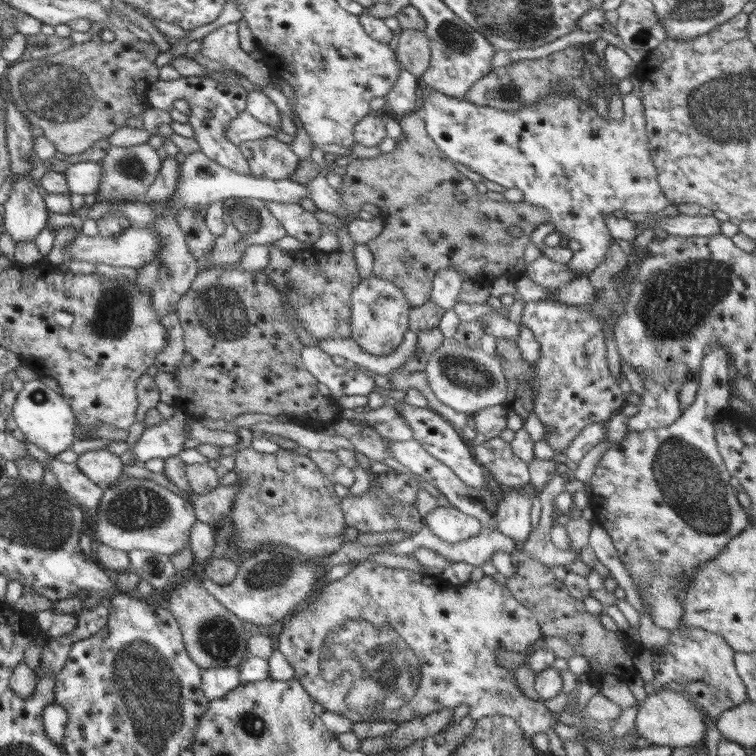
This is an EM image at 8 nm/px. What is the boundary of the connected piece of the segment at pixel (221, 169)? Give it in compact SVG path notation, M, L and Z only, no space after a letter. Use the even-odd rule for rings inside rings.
M202 151L193 152L186 155L181 166L180 177L177 178L176 191L173 202L166 206L174 214L178 214L182 207L194 207L202 205L206 207L219 201L224 202L227 199L252 198L268 202L286 202L290 204L299 204L302 197L307 198L306 186L292 182L292 180L270 180L266 178L255 177L254 175L244 176L238 174L230 168L210 160Z

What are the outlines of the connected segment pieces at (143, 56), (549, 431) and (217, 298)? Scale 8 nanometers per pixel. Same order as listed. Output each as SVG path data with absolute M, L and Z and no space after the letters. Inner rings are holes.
M91 21L90 41L70 46L53 56L42 59L31 59L21 63L10 63L4 76L4 85L10 89L10 99L16 107L26 111L30 124L42 128L45 137L54 144L58 152L65 155L80 154L92 147L98 140L107 139L113 132L126 125L132 116L141 116L151 108L147 99L149 87L159 79L159 68L155 61L160 50L152 44L140 40L136 34L127 29L120 29L108 21ZM103 28L115 34L112 42L101 38Z
M550 299L526 302L521 318L520 324L533 332L541 352L532 368L533 377L528 380L536 395L533 411L544 426L544 438L547 438L548 445L563 456L565 447L582 428L588 424L609 421L626 404L625 396L608 366L604 326L600 318L592 314L592 308L586 305L568 306Z
M234 266L230 270L224 270L220 267L203 267L198 271L198 274L194 277L194 281L190 285L188 292L180 296L178 304L176 304L176 316L180 322L180 326L183 327L183 344L184 354L181 362L181 366L178 366L174 372L179 382L179 394L178 397L182 398L182 410L183 412L195 419L203 420L206 417L211 419L224 419L229 422L233 422L235 417L247 413L254 414L268 414L272 416L278 416L280 414L287 414L294 421L302 424L303 427L319 429L323 431L326 427L330 427L331 424L340 419L341 410L336 401L330 400L330 398L323 396L317 386L318 380L316 377L306 369L304 361L301 357L302 348L304 344L298 339L298 333L294 330L294 327L288 323L288 317L284 313L284 307L282 307L282 294L274 286L274 283L263 271L256 270L240 270Z

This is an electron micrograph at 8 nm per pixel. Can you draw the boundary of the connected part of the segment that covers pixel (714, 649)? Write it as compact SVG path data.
M679 625L670 631L668 638L670 639L666 645L652 650L653 674L658 682L682 684L684 690L690 692L690 700L707 710L706 715L711 719L716 719L722 711L749 700L746 685L742 683L736 671L735 650L722 636L700 627Z

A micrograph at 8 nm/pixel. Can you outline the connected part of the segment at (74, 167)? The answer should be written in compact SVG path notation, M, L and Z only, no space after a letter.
M81 161L70 164L64 175L72 194L94 195L98 193L102 180L102 165L98 162Z

